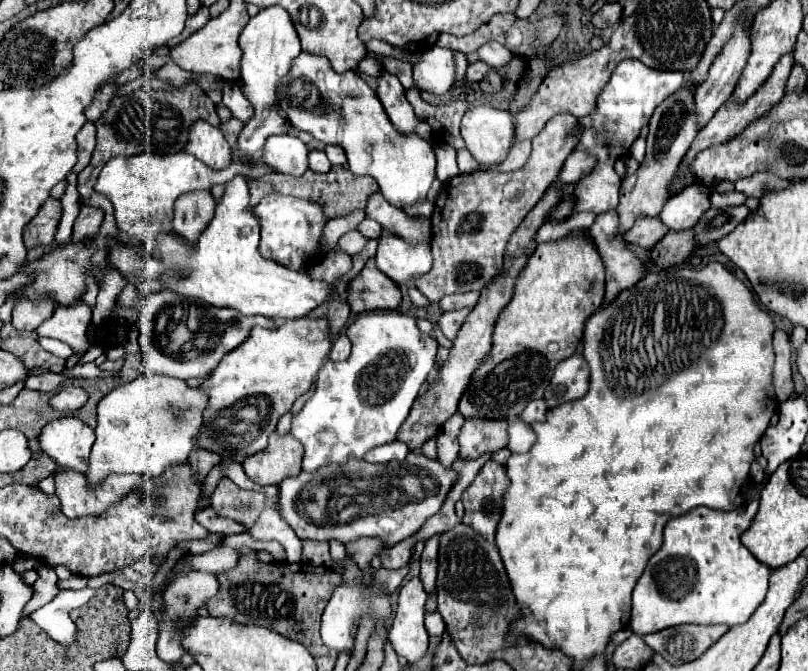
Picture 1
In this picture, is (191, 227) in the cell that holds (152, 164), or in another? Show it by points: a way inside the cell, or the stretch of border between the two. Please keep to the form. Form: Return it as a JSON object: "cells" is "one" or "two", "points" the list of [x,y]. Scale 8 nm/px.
{"cells":"two","points":[[171,229],[172,222],[174,219],[175,201],[182,194],[185,194],[189,191],[210,190]]}

